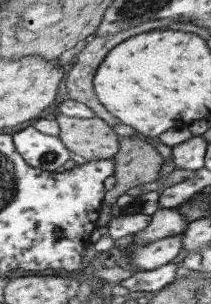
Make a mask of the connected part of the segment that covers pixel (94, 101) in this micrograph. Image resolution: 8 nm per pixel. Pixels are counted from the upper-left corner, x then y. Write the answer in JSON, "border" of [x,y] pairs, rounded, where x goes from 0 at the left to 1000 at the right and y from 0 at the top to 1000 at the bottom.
{"border":[[[749,63],[749,69],[701,69],[701,76],[664,76],[664,82],[645,82],[645,89],[611,92],[616,102],[588,102],[588,109],[569,109],[569,115],[512,115],[512,122],[445,122],[436,135],[427,135],[398,161],[365,184],[365,204],[346,214],[341,227],[318,237],[318,253],[303,263],[303,276],[313,283],[313,303],[327,313],[327,326],[379,332],[403,339],[417,352],[436,352],[436,362],[455,368],[455,378],[474,378],[474,388],[502,395],[521,411],[550,411],[550,405],[573,395],[559,391],[536,372],[521,372],[493,345],[474,345],[474,326],[464,326],[464,313],[455,313],[455,299],[445,299],[445,247],[455,247],[455,234],[464,234],[464,220],[483,214],[483,201],[502,194],[502,181],[531,168],[531,155],[550,155],[550,148],[569,148],[569,141],[588,141],[597,128],[616,128],[616,122],[635,122],[635,115],[664,115],[664,109],[692,109],[692,102],[720,102],[720,95],[787,95],[801,79],[844,69],[806,69],[806,63]]]}

